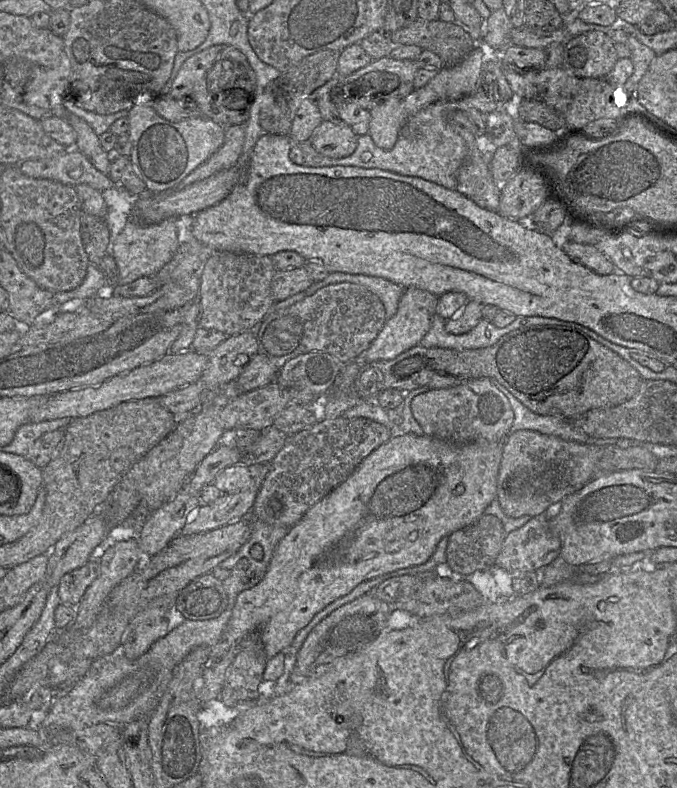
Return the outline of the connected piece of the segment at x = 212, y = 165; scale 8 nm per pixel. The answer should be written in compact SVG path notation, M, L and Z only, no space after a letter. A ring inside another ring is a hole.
M245 125L225 128L224 142L202 165L193 170L179 184L177 189L184 189L204 180L217 172L236 166L242 153L245 140Z

